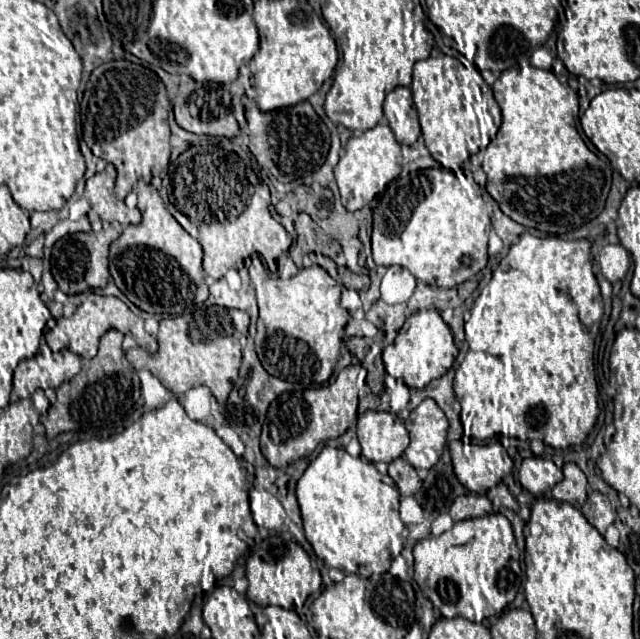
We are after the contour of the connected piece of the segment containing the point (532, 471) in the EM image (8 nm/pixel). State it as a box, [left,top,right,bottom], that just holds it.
[519,457,563,495]

